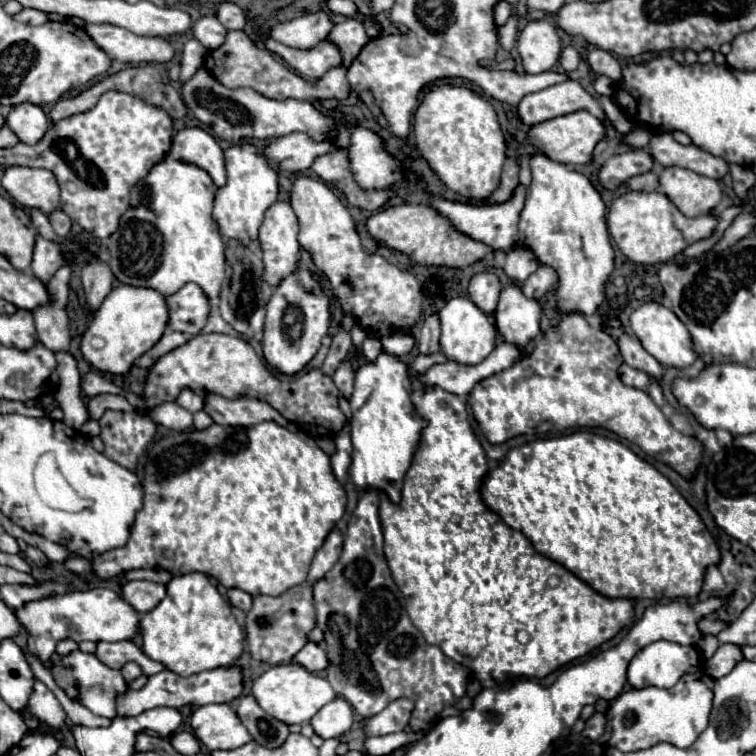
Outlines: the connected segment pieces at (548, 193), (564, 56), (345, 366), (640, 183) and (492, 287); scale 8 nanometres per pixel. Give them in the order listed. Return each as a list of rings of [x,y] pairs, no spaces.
[[[543,152],[531,154],[529,166],[531,166],[533,182],[529,186],[525,208],[523,208],[521,220],[519,220],[521,244],[531,248],[541,264],[549,264],[557,270],[557,274],[559,274],[557,302],[559,302],[561,310],[593,314],[597,310],[597,306],[603,302],[603,284],[607,282],[607,276],[615,268],[615,262],[613,262],[615,256],[613,256],[613,248],[611,248],[609,232],[607,232],[607,224],[605,224],[605,202],[585,174],[573,172],[573,168],[551,160]]]
[[[567,46],[567,48],[563,48],[559,62],[561,62],[565,72],[571,72],[571,70],[577,70],[579,60],[581,60],[581,52],[577,48],[573,48],[573,46]]]
[[[343,360],[343,362],[339,364],[339,368],[335,370],[335,374],[333,374],[333,380],[335,380],[339,392],[341,392],[345,398],[349,398],[349,394],[351,394],[353,374],[355,374],[355,372],[353,372],[353,366],[351,366],[349,360]]]
[[[647,172],[647,174],[641,174],[641,176],[633,176],[627,184],[629,184],[631,190],[655,190],[659,186],[655,172]]]
[[[481,272],[475,274],[469,282],[467,288],[471,300],[483,310],[483,312],[495,312],[497,308],[497,298],[501,292],[501,282],[493,272]]]

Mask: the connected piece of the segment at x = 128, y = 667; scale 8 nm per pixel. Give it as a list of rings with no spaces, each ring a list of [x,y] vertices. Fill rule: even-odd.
[[[127,662],[127,664],[121,668],[121,674],[123,674],[125,682],[131,682],[131,680],[135,680],[137,676],[141,676],[143,670],[141,670],[141,666],[135,664],[135,662]]]

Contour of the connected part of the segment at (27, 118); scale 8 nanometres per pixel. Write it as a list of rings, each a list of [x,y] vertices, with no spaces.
[[[23,102],[13,106],[13,110],[9,112],[7,126],[19,136],[21,142],[37,144],[43,138],[43,134],[49,130],[49,120],[39,106]]]

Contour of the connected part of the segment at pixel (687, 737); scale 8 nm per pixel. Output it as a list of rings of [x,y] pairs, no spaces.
[[[687,674],[673,688],[647,686],[619,694],[607,712],[607,728],[599,744],[615,746],[623,752],[651,748],[659,742],[669,742],[677,748],[689,748],[699,734],[709,726],[713,706],[713,680],[707,674]]]

